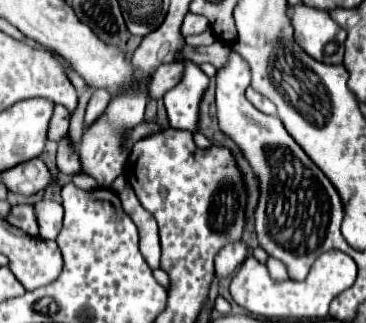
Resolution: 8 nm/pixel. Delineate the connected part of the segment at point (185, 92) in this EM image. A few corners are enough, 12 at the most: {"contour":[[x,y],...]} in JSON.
{"contour":[[192,62],[164,96],[170,126],[198,132],[210,78]]}

